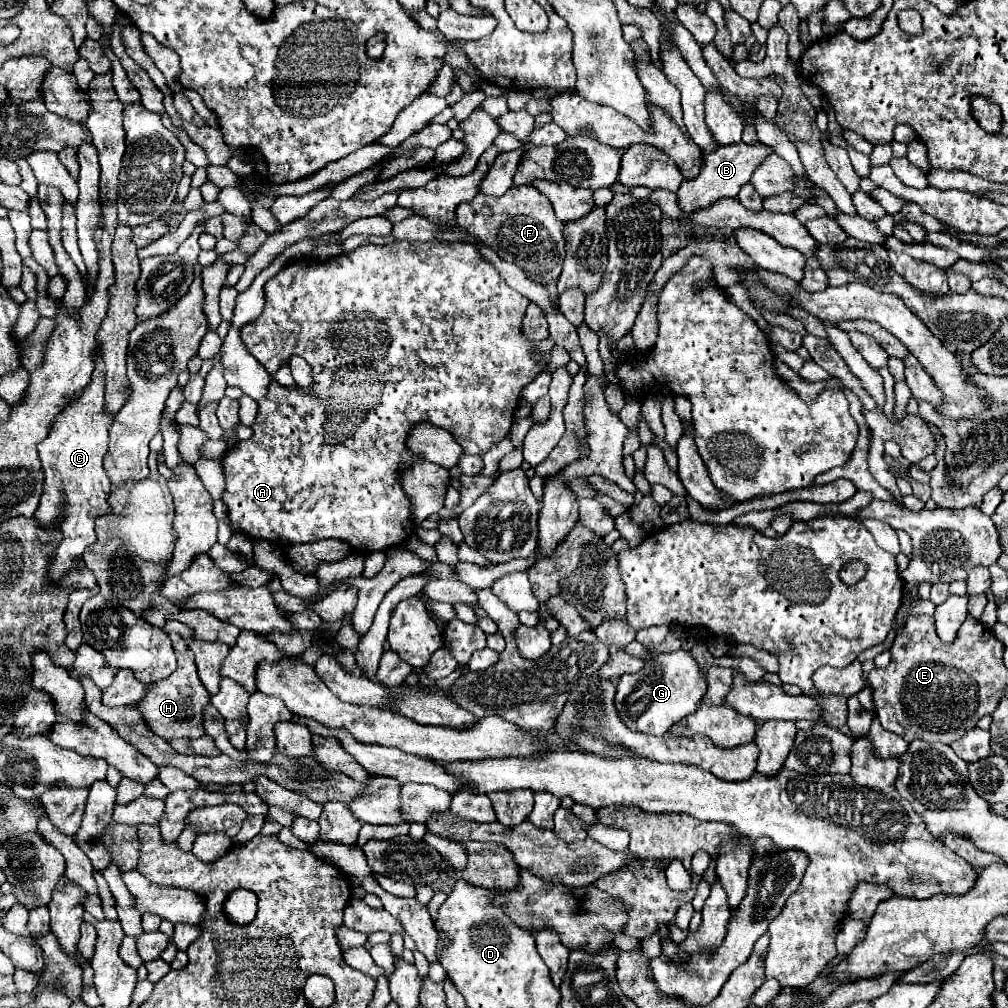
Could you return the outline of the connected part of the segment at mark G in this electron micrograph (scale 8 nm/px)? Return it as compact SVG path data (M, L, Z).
M678 650L672 654L656 654L652 656L652 660L648 660L648 664L644 664L640 672L624 674L618 680L614 706L618 708L620 720L628 724L630 730L664 736L676 720L692 714L698 708L704 692L706 680L698 670L696 660L690 652Z

